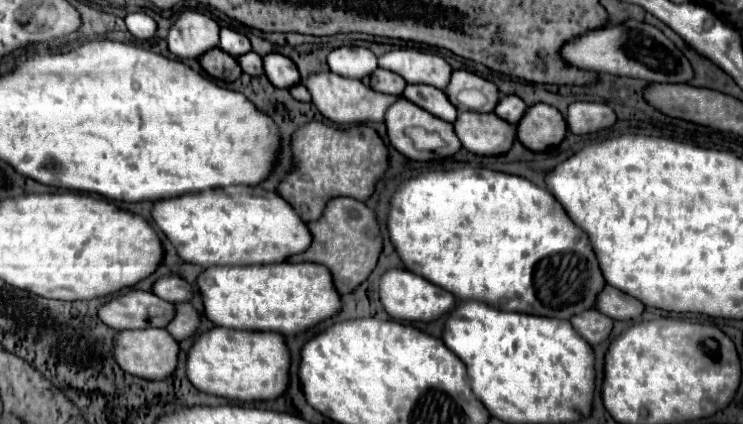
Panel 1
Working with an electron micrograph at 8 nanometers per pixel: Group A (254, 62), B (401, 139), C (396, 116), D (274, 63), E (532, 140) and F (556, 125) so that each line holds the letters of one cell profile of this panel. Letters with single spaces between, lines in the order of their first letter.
A
B C
D
E F

